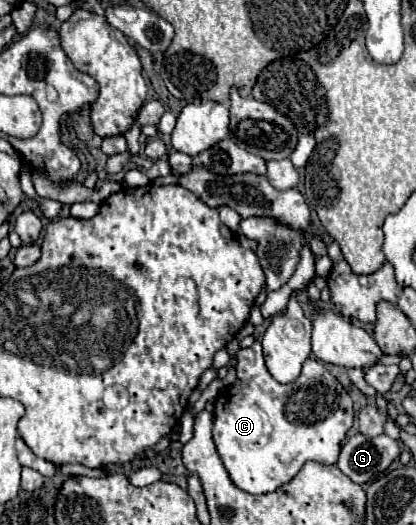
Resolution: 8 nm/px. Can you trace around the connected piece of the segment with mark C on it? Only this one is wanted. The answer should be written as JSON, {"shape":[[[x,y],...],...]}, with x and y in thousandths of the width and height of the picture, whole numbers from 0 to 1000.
{"shape":[[[623,651],[575,667],[570,724],[522,754],[512,796],[522,861],[570,930],[642,941],[695,918],[738,876],[810,880],[820,838],[849,811],[853,789],[834,743],[786,705],[776,709],[772,693],[762,682],[738,682],[709,728],[671,731],[637,701]]]}

